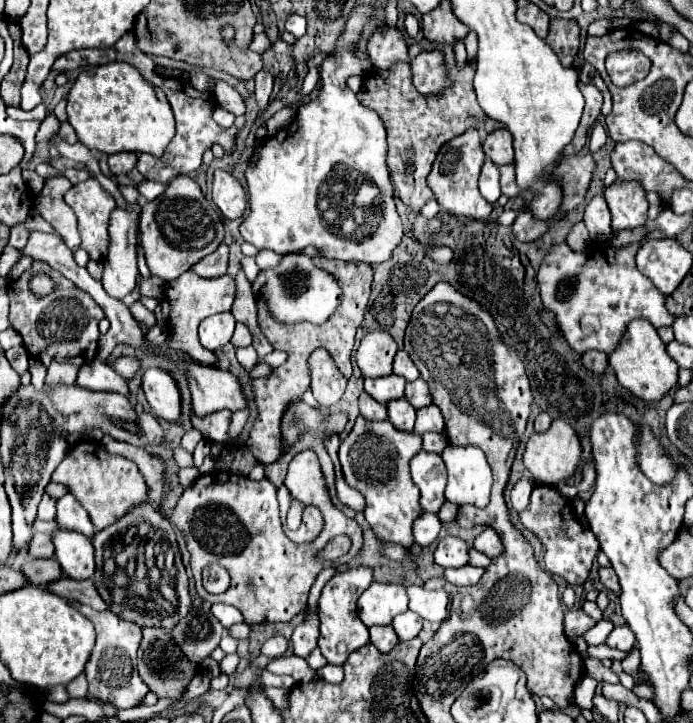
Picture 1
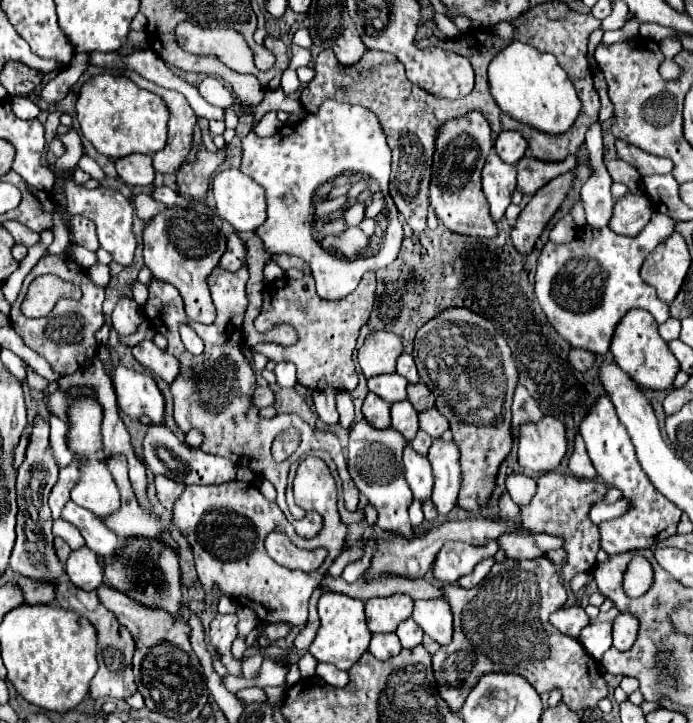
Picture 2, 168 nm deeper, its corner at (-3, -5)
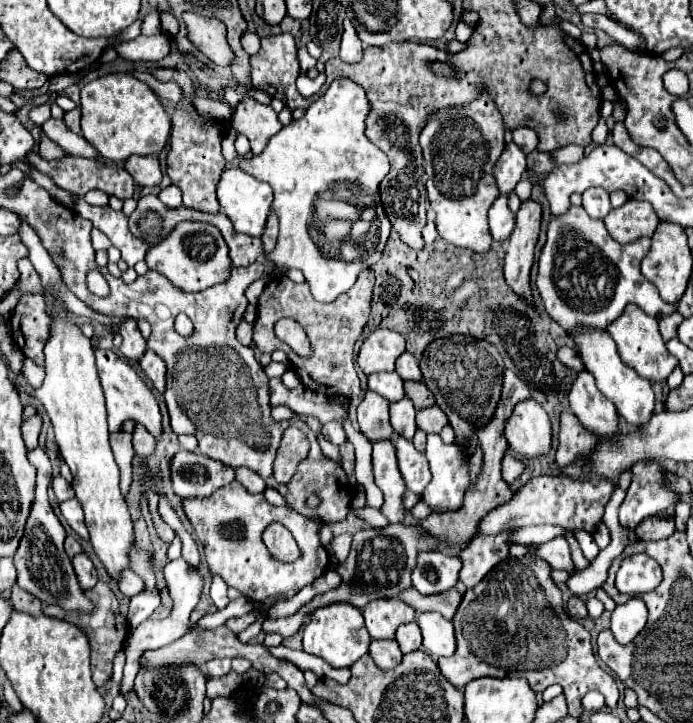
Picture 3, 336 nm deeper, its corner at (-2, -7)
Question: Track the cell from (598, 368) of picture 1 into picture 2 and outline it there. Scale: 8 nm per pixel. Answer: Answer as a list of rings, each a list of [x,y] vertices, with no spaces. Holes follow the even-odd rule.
[[[572,348],[568,352],[568,362],[580,370],[580,372],[586,372],[592,364],[594,364],[594,354],[588,352],[588,350],[580,350],[580,348]]]

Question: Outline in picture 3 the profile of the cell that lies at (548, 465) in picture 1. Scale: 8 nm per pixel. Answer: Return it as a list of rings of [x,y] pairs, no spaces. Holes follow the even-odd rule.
[[[533,398],[519,402],[513,416],[507,420],[505,438],[509,448],[523,454],[525,458],[541,458],[551,450],[551,420],[547,412]]]

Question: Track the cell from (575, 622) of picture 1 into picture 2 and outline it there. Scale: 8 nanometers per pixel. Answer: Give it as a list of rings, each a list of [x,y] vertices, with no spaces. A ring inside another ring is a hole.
[[[570,606],[570,608],[560,608],[556,614],[552,614],[552,624],[568,634],[568,636],[580,636],[580,630],[590,624],[590,618],[586,616],[582,606]]]

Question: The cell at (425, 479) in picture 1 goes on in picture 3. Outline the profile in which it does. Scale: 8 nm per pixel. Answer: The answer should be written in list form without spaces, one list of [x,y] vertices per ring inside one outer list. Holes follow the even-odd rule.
[[[403,436],[397,438],[395,442],[397,448],[397,460],[399,460],[399,470],[405,478],[405,484],[411,492],[415,492],[417,496],[423,494],[423,490],[427,488],[427,482],[431,482],[431,472],[427,466],[427,458],[423,452],[415,450],[413,442],[405,440]]]

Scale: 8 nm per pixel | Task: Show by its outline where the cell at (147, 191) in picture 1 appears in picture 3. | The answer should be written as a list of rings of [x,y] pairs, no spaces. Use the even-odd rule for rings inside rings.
[[[167,186],[159,192],[159,200],[169,206],[169,208],[179,208],[181,206],[181,190],[177,186]]]

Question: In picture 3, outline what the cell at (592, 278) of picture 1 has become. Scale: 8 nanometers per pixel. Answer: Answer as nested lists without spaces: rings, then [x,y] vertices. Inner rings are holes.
[[[571,206],[563,218],[553,218],[549,222],[547,244],[539,256],[537,290],[547,314],[567,334],[573,334],[583,326],[607,330],[609,322],[617,320],[627,304],[637,304],[653,318],[673,314],[675,308],[663,302],[655,286],[639,272],[639,264],[649,246],[651,238],[639,238],[639,242],[629,244],[615,242],[609,236],[603,220],[589,218],[581,206]]]

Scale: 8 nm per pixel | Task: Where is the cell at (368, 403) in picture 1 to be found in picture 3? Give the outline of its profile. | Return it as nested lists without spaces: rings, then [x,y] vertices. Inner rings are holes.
[[[367,392],[363,402],[357,408],[359,428],[371,440],[389,440],[393,436],[393,428],[389,424],[389,402],[377,392]]]

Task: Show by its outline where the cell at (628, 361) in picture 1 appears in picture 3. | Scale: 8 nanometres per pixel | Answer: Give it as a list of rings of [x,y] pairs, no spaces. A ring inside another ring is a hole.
[[[629,304],[625,312],[615,322],[609,324],[607,332],[615,340],[619,356],[623,358],[625,366],[631,366],[641,378],[647,378],[649,382],[665,382],[667,376],[675,370],[677,358],[671,356],[669,350],[665,348],[665,342],[657,330],[657,320],[647,316],[639,306]]]

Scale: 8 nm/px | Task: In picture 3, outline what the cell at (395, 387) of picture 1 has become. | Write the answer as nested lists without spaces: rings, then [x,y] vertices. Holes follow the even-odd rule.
[[[397,372],[371,374],[371,376],[369,376],[369,388],[371,388],[373,392],[381,394],[383,398],[387,398],[389,402],[397,402],[397,400],[405,398],[403,380],[399,378]]]

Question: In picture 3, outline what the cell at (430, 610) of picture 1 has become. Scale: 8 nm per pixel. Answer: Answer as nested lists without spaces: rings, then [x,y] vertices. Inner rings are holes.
[[[421,612],[417,616],[417,624],[423,632],[423,648],[427,654],[431,654],[433,658],[441,658],[455,652],[453,624],[447,622],[447,618],[435,612]]]

